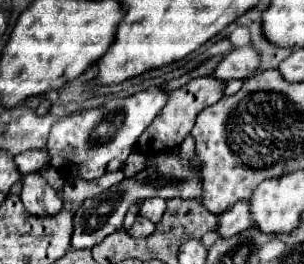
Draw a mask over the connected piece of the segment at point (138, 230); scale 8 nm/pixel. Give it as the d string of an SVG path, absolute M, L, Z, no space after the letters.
M137 215L137 219L135 219L135 225L129 229L129 233L133 235L133 237L145 237L145 235L149 235L149 233L153 233L155 231L155 223L139 223L139 215Z

